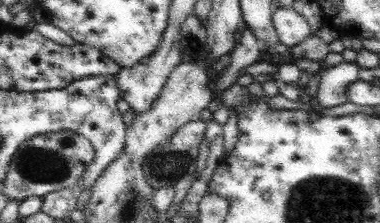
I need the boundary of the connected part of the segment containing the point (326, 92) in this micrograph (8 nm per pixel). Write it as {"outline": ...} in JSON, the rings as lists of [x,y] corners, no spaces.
{"outline":[[[344,60],[341,64],[328,69],[320,81],[315,97],[321,108],[333,108],[346,102],[347,83],[358,78],[360,67],[355,61]]]}

